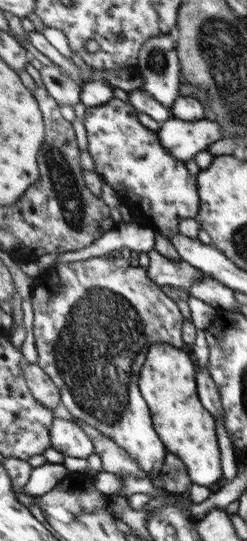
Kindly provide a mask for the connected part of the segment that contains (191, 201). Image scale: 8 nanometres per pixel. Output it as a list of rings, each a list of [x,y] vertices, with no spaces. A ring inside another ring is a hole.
[[[113,97],[110,101],[107,101],[105,104],[99,106],[90,106],[86,107],[85,117],[84,117],[84,125],[87,132],[87,138],[89,142],[88,152],[93,157],[95,161],[95,169],[94,171],[113,188],[113,190],[119,195],[119,199],[121,204],[127,206],[131,212],[133,212],[134,220],[141,226],[145,226],[147,228],[151,228],[156,232],[161,233],[164,237],[170,236],[170,234],[175,234],[179,232],[178,226],[179,223],[184,218],[196,218],[198,214],[200,198],[198,195],[198,188],[196,185],[196,175],[193,176],[189,173],[189,170],[183,164],[183,162],[179,162],[179,160],[175,160],[175,156],[171,156],[163,146],[161,145],[161,141],[158,137],[158,132],[150,130],[145,126],[141,125],[141,122],[137,118],[138,110],[130,103],[125,102],[124,100],[119,100],[118,98]]]

